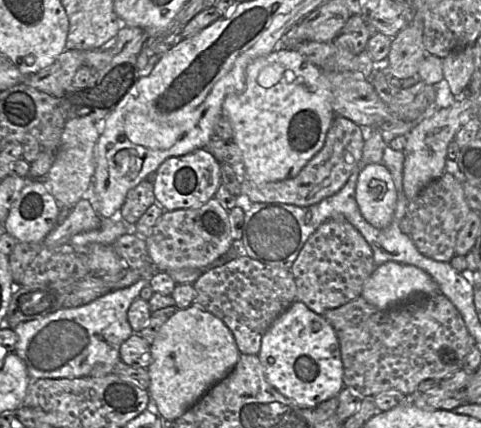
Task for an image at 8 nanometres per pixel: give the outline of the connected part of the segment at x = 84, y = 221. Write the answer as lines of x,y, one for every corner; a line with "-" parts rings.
87,199
77,202
65,220
57,224
41,242
43,248
68,244
78,233
99,230
102,226
100,213
96,213

